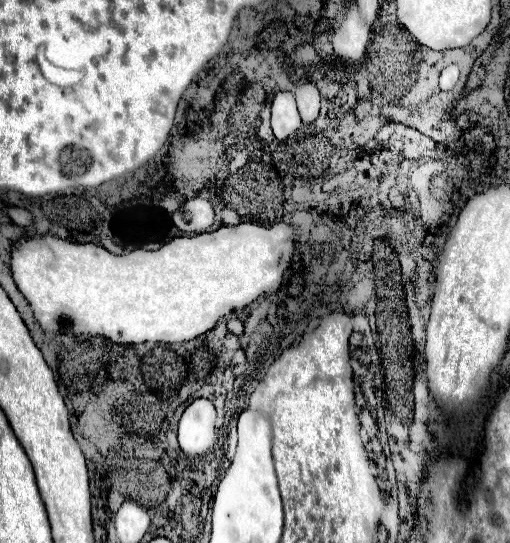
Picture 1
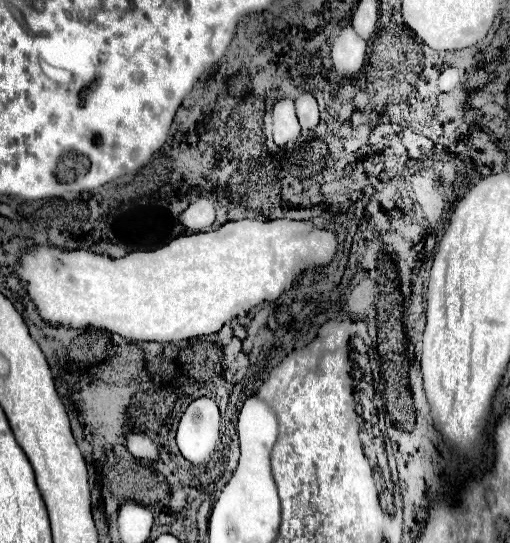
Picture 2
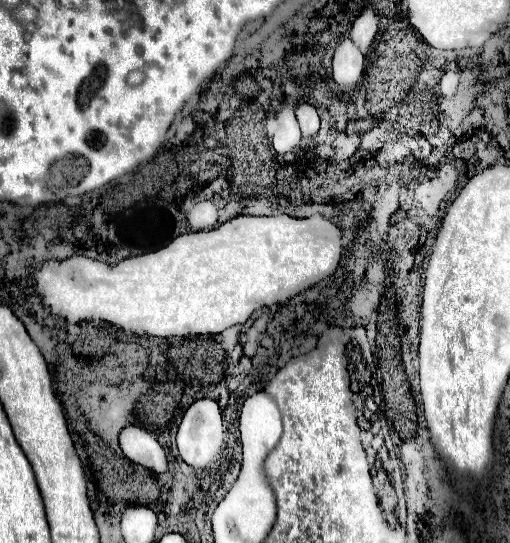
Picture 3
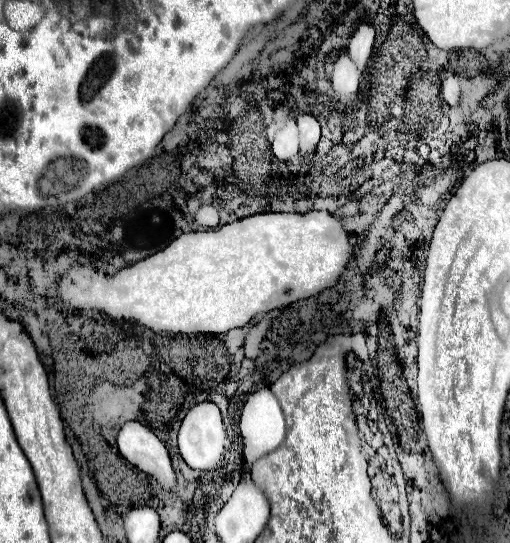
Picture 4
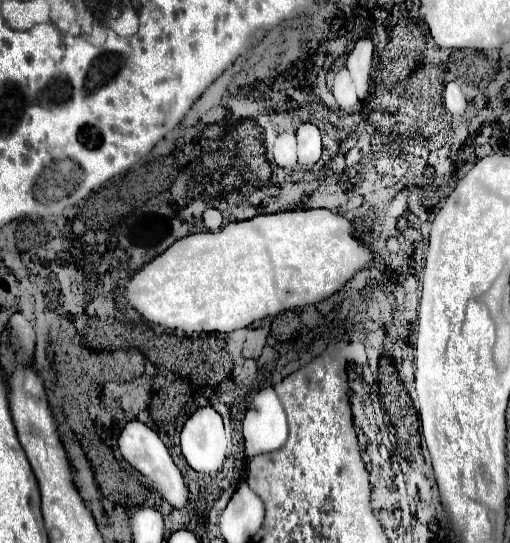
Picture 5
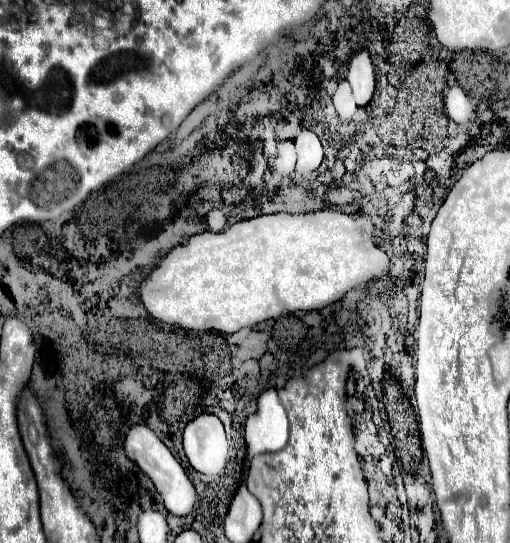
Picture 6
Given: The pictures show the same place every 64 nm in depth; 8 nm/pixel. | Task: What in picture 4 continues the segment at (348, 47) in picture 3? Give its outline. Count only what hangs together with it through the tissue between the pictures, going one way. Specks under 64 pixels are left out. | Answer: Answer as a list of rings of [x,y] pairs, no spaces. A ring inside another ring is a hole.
[[[342,50],[338,60],[334,62],[334,72],[332,72],[332,88],[336,92],[336,96],[348,104],[352,100],[356,100],[356,92],[358,92],[358,72],[354,62],[348,56],[348,50]]]

